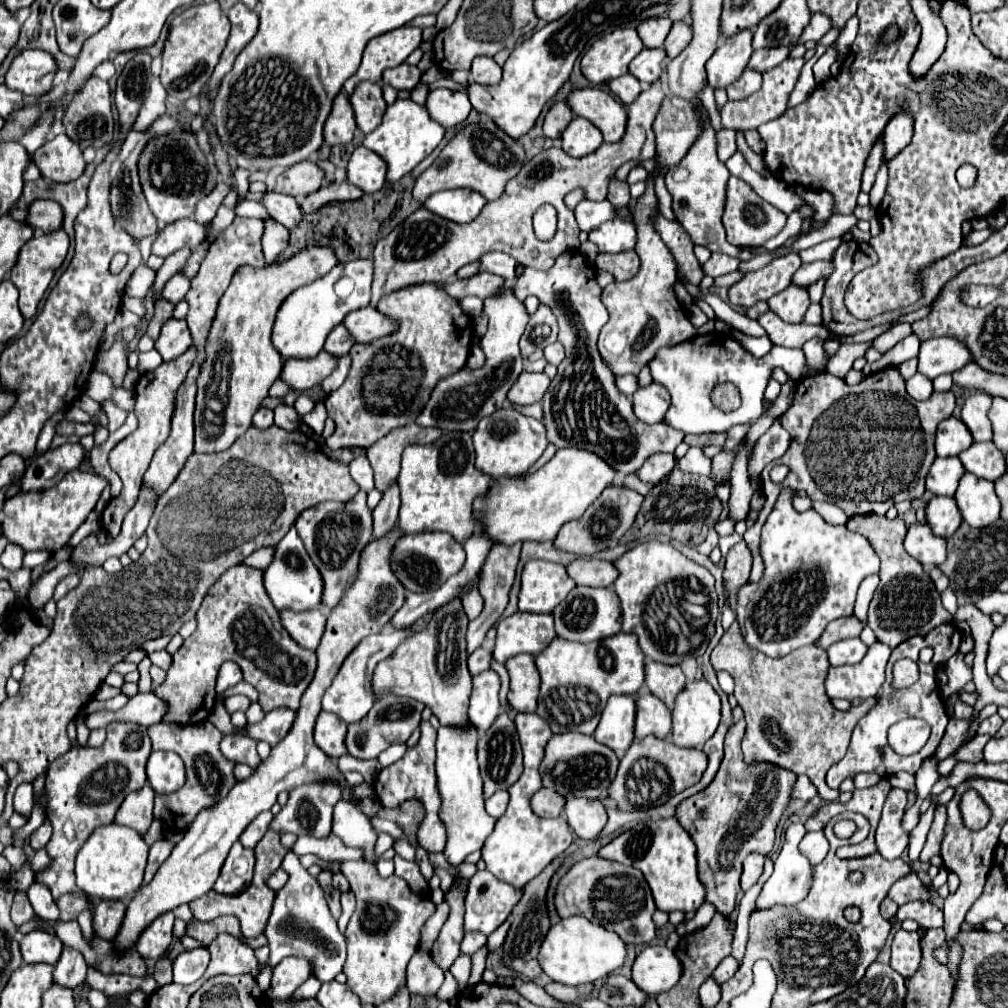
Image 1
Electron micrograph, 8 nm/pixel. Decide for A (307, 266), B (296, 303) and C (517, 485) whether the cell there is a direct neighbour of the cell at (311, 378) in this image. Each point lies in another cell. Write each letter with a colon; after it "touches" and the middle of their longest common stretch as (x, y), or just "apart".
A: touches (281, 369)
B: touches (303, 358)
C: apart

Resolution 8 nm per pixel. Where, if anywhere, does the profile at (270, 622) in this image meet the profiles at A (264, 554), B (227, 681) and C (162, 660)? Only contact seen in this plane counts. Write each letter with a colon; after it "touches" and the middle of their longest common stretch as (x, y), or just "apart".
A: touches (252, 566)
B: touches (219, 669)
C: touches (170, 664)

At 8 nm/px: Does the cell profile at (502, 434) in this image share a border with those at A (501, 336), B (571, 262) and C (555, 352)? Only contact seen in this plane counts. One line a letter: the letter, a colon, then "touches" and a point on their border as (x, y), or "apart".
A: touches (488, 415)
B: touches (545, 430)
C: apart

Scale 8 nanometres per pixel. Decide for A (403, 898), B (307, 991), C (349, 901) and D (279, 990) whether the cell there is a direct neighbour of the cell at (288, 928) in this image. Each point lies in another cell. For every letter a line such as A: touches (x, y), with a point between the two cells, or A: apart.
A: touches (346, 951)
B: touches (316, 978)
C: touches (338, 928)
D: touches (299, 956)

